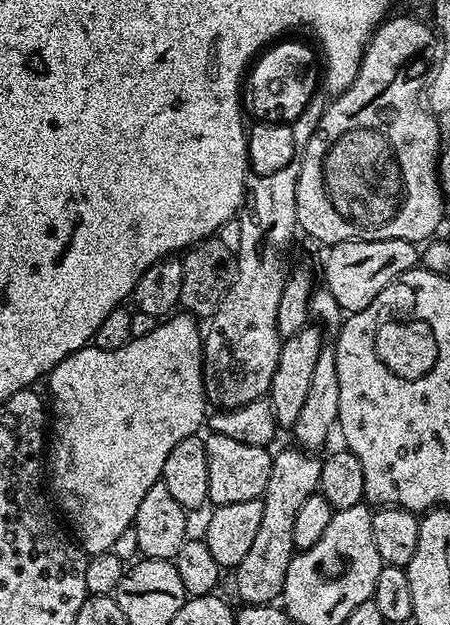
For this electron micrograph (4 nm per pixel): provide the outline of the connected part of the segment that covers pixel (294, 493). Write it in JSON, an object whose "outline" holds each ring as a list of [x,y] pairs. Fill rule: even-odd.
{"outline":[[[295,448],[297,449],[283,449],[279,454],[276,452],[272,456],[269,483],[261,498],[261,527],[253,539],[253,547],[249,547],[249,555],[241,559],[233,573],[235,585],[244,597],[242,600],[249,605],[266,605],[282,594],[289,563],[297,552],[293,543],[293,522],[297,519],[297,511],[301,511],[301,503],[305,503],[305,499],[309,499],[309,495],[319,489],[322,460],[319,457],[310,457],[307,454],[310,452],[302,448]]]}

